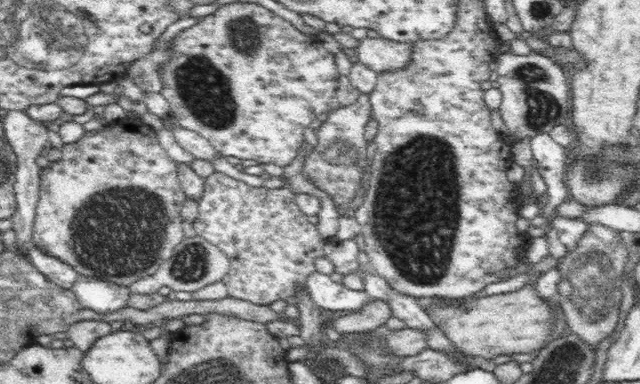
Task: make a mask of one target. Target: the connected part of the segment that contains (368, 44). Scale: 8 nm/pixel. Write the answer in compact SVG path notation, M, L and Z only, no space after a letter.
M363 38L356 48L360 63L379 73L401 70L410 62L412 45L383 38Z

